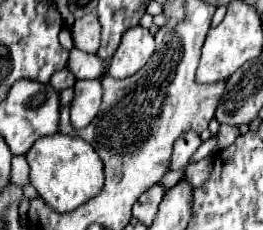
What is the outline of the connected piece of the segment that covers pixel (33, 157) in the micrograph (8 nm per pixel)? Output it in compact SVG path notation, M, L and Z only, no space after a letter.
M58 132L54 136L40 138L34 142L30 152L26 152L26 160L30 166L30 182L36 186L46 204L60 214L76 210L80 204L88 202L102 190L102 160L94 148L78 136L66 136Z

